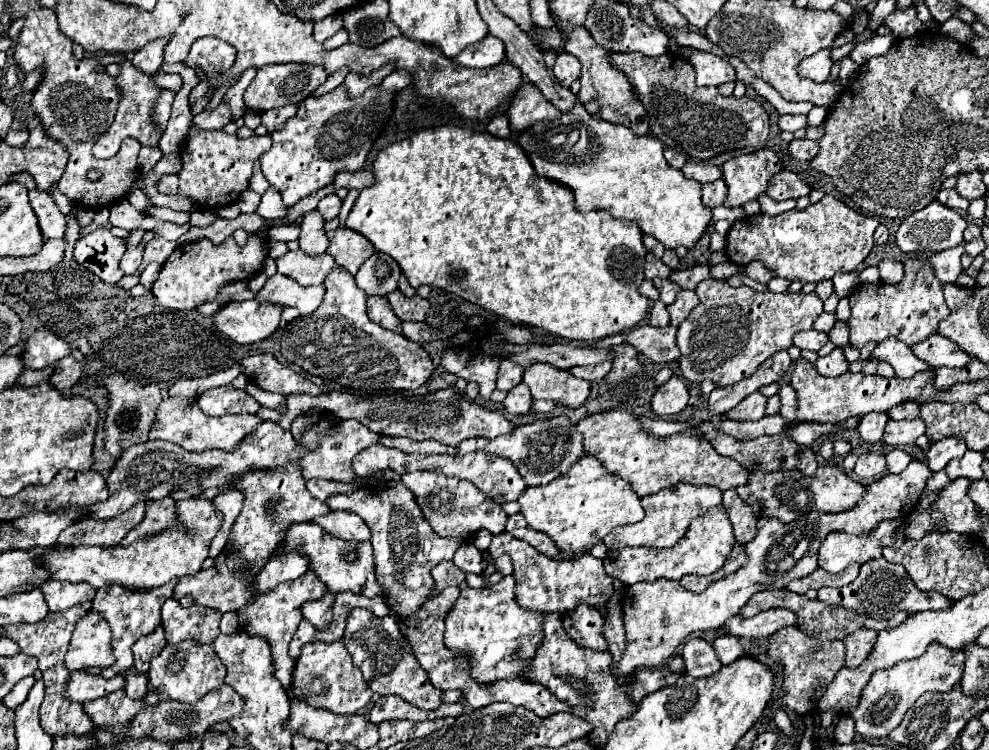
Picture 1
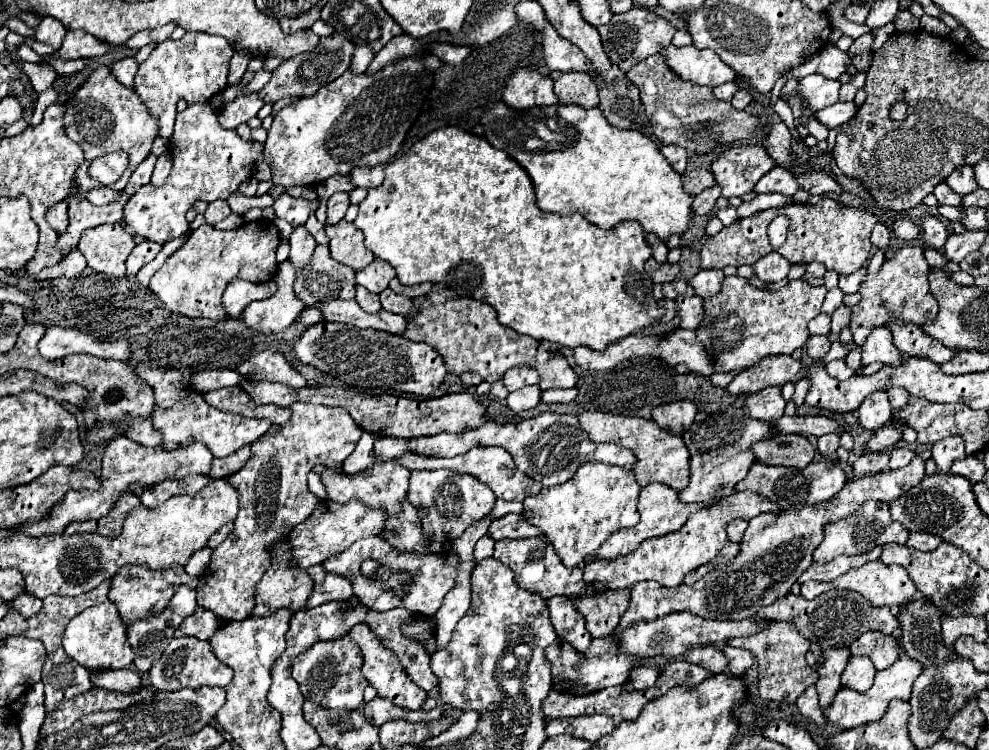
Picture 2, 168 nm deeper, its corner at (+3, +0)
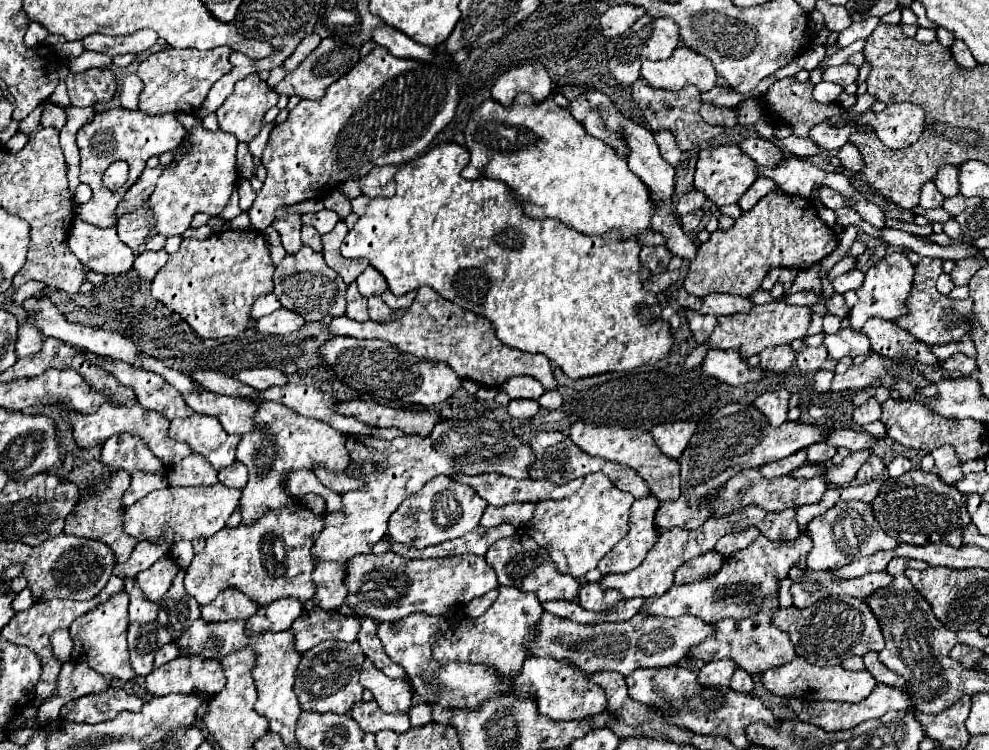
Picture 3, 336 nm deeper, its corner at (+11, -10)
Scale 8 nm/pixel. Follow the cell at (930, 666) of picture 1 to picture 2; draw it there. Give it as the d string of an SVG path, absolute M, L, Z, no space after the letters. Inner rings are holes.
M900 652L898 660L876 674L874 678L874 684L868 692L856 692L856 690L848 690L848 688L840 688L832 706L824 712L826 718L834 724L838 724L840 728L858 728L858 726L864 726L864 724L870 724L870 722L876 722L880 720L886 712L888 712L888 706L892 700L910 700L912 696L912 684L914 680L922 674L922 664L916 662L914 658L906 656L906 652Z

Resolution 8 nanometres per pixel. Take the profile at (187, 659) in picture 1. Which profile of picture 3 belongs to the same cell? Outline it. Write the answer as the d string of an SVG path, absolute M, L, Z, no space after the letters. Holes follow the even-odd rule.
M178 656L170 662L166 662L160 668L154 668L146 676L146 688L154 696L166 696L166 694L192 694L194 690L208 690L210 694L218 694L224 688L224 672L218 660L200 660L200 658L184 658Z

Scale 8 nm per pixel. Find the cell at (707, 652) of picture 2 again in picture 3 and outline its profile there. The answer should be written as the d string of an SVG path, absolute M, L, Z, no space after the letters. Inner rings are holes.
M724 658L724 660L714 660L714 662L706 662L700 672L698 672L698 682L704 688L712 688L712 686L730 686L732 674L738 668L736 662Z

